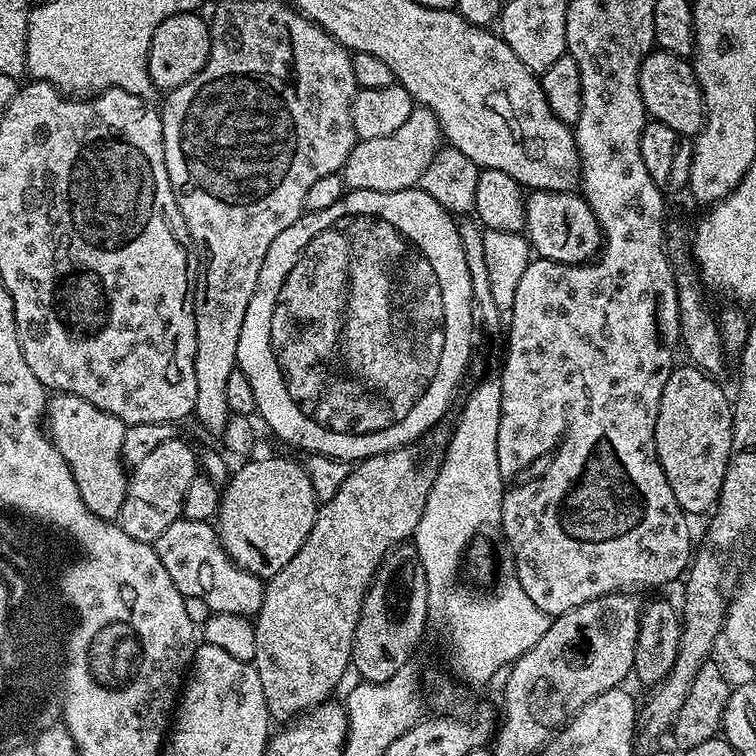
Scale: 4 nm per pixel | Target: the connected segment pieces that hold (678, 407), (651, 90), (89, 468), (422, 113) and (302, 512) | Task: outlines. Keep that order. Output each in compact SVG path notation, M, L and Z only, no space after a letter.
M695 366L673 367L666 382L660 385L658 418L652 426L654 454L660 463L660 470L666 474L668 488L674 490L676 504L689 517L711 513L716 507L716 499L722 490L722 478L730 458L732 445L732 406L733 401L724 393L719 379L707 374Z
M653 50L644 57L638 86L642 90L644 111L652 120L670 126L681 137L692 138L704 126L704 95L696 78L696 69L687 59L673 52Z
M61 392L53 395L46 409L46 424L53 444L66 458L76 479L82 502L98 518L115 521L126 498L129 473L126 471L122 442L126 425L117 417L99 412L86 398Z
M417 107L410 118L406 118L406 122L394 130L394 134L386 134L386 138L357 139L342 169L345 189L393 192L417 187L441 148L442 133L438 118L429 108Z
M284 456L249 459L229 475L220 493L218 535L220 545L239 568L270 578L302 550L302 542L314 526L318 501L303 463Z

